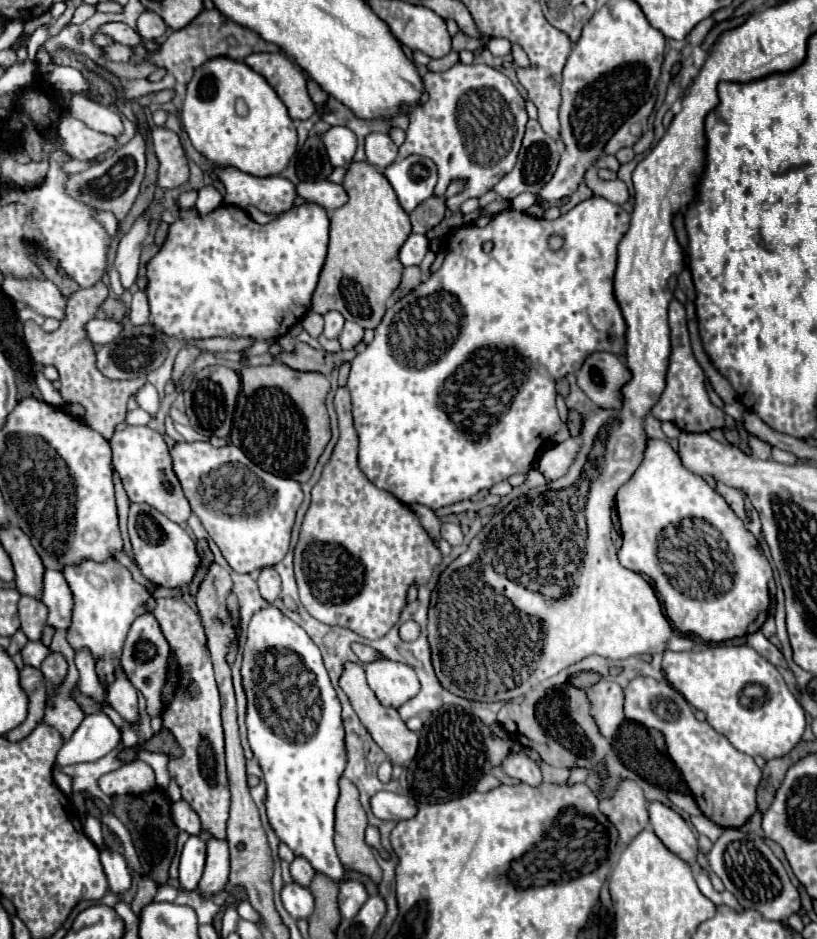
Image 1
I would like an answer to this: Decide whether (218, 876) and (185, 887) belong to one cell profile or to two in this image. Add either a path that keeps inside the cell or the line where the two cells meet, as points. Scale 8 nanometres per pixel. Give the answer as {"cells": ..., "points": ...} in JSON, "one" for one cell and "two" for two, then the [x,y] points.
{"cells":"two","points":[[198,888],[200,879],[202,878],[205,869],[205,862],[207,857],[206,842],[199,835]]}

